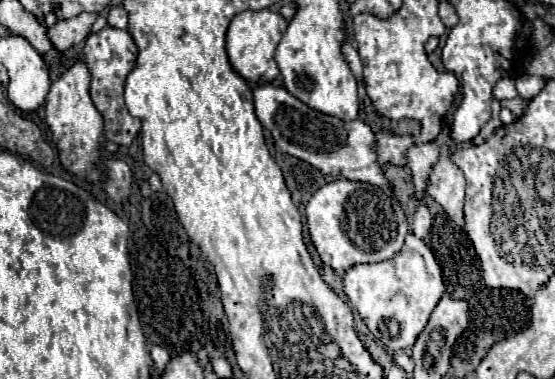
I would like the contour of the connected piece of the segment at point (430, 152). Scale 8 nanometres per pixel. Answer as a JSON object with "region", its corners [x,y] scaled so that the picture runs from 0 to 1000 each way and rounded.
{"region":[[[786,375],[742,385],[742,396],[735,396],[735,443],[742,449],[742,475],[753,522],[764,517],[768,475],[771,459],[778,454],[778,438],[789,427],[789,406],[793,406],[793,385]]]}

